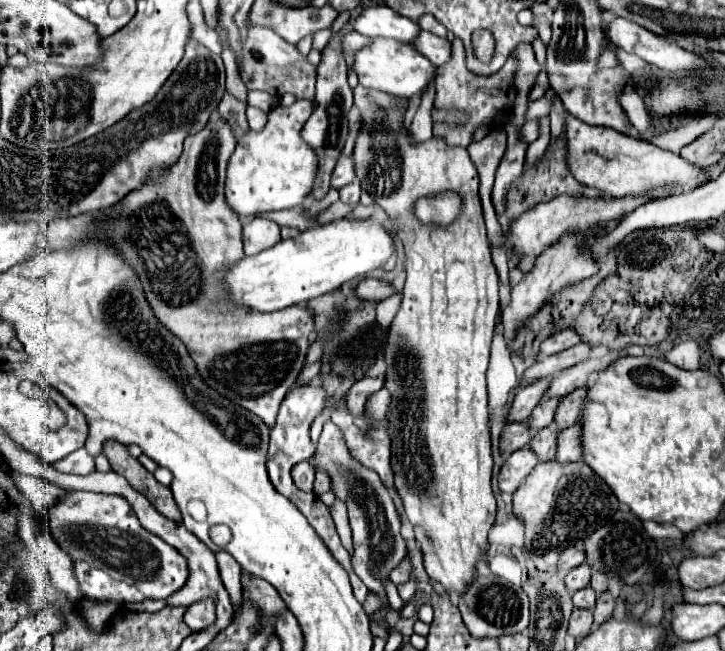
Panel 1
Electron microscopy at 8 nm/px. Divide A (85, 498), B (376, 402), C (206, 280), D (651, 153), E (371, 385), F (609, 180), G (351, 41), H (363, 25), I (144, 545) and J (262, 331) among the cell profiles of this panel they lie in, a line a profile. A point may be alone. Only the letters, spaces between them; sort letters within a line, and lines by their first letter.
A I
B
C J
D F
E
G
H

